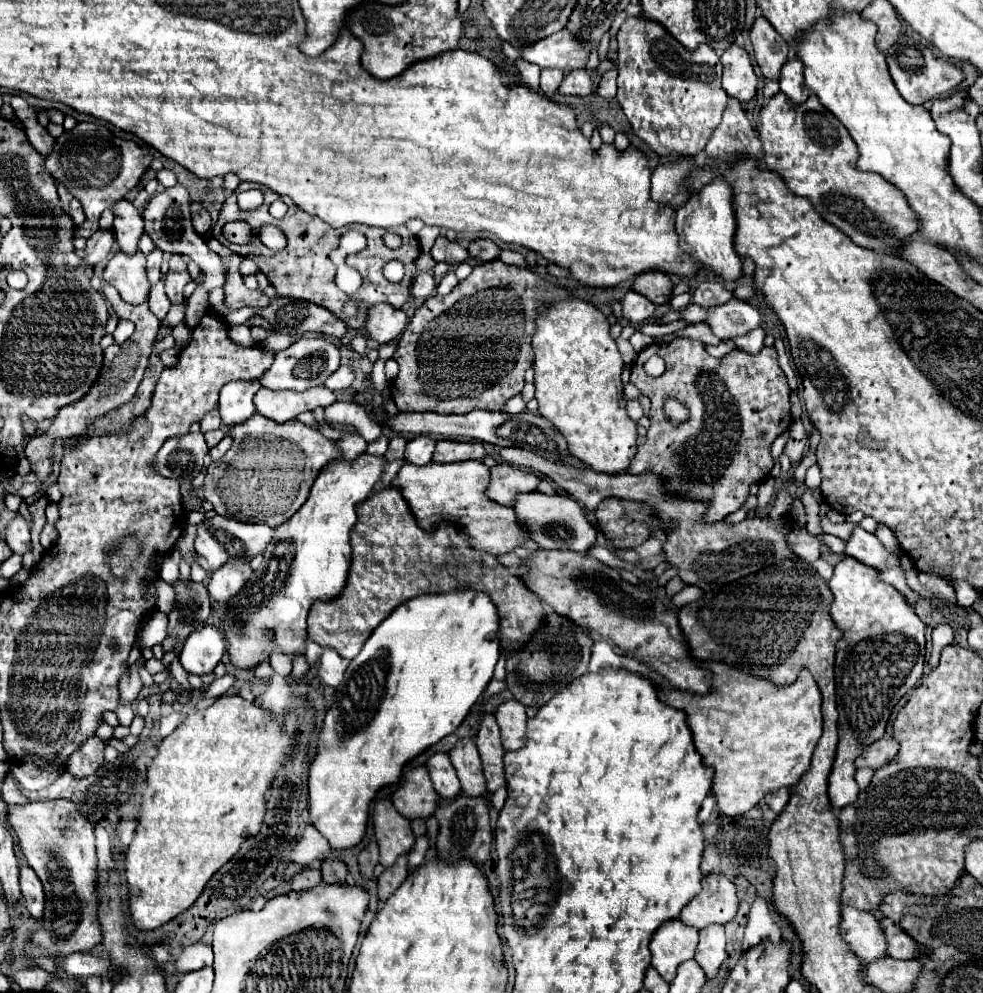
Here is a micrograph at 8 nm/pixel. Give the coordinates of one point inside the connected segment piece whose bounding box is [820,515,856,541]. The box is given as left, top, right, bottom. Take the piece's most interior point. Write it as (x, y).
(843, 531)

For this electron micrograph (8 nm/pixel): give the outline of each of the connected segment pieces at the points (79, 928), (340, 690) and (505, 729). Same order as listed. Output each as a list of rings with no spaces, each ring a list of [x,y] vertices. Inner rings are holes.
[[[66,799],[8,805],[6,817],[28,865],[40,877],[46,895],[42,925],[32,933],[30,943],[40,947],[56,965],[66,955],[94,949],[102,943],[102,929],[98,923],[98,873],[92,823]]]
[[[458,591],[458,593],[444,593],[444,595],[420,595],[420,597],[414,597],[414,599],[406,601],[392,615],[388,615],[374,629],[374,633],[368,637],[368,641],[364,643],[362,651],[350,661],[342,683],[336,687],[334,703],[326,711],[324,725],[322,725],[320,737],[318,737],[316,755],[312,759],[310,773],[308,773],[308,797],[310,797],[308,799],[308,813],[310,813],[310,821],[328,839],[332,849],[350,849],[350,847],[356,847],[364,839],[366,823],[368,823],[368,809],[370,809],[370,801],[374,799],[374,795],[382,787],[398,783],[400,777],[402,777],[402,767],[408,761],[412,761],[414,757],[424,753],[428,747],[436,745],[442,737],[454,733],[458,729],[458,725],[464,721],[464,717],[468,715],[470,707],[484,693],[488,681],[492,679],[494,667],[496,667],[496,663],[500,659],[500,639],[498,639],[498,627],[500,625],[498,623],[500,623],[500,617],[498,617],[498,613],[494,609],[494,603],[484,593]]]
[[[506,701],[496,711],[496,721],[502,731],[506,751],[518,751],[526,743],[526,707],[518,701]]]

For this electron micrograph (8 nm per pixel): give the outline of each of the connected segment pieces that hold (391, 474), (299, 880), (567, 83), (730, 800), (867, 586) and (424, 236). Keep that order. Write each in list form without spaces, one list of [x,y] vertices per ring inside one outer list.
[[[386,461],[384,475],[382,475],[382,483],[384,483],[384,485],[388,485],[388,483],[390,483],[390,481],[396,477],[398,467],[402,467],[402,463],[404,463],[404,461]]]
[[[302,869],[298,875],[294,875],[292,889],[294,891],[304,891],[304,889],[312,889],[320,883],[322,883],[322,875],[320,875],[318,869]]]
[[[578,69],[564,77],[558,93],[560,95],[590,95],[590,89],[592,89],[590,73],[586,69]]]
[[[700,663],[700,667],[710,669],[712,673],[712,687],[708,695],[694,695],[664,683],[656,683],[656,689],[662,703],[686,713],[686,723],[692,731],[696,751],[702,755],[702,763],[714,769],[710,793],[716,797],[720,813],[734,817],[750,811],[766,793],[772,793],[780,787],[796,785],[800,775],[806,773],[818,739],[822,737],[822,695],[808,671],[802,671],[798,681],[794,681],[792,685],[774,687],[774,683],[750,677],[722,663]]]
[[[844,557],[834,567],[834,575],[828,581],[828,587],[834,595],[830,615],[832,615],[832,621],[838,625],[838,629],[842,631],[842,639],[836,645],[836,669],[834,669],[836,671],[836,703],[838,703],[838,713],[840,713],[840,719],[838,719],[840,741],[838,741],[838,751],[832,765],[830,787],[828,787],[830,803],[836,811],[840,811],[842,807],[850,805],[860,793],[854,781],[854,771],[856,771],[854,759],[862,753],[862,749],[872,745],[876,739],[884,737],[886,723],[890,719],[894,705],[902,699],[902,695],[906,695],[922,679],[926,625],[918,619],[914,609],[910,609],[910,605],[902,601],[902,595],[892,585],[886,585],[878,579],[876,569],[862,565],[854,557]]]
[[[428,225],[418,233],[418,241],[420,241],[422,251],[426,251],[426,253],[428,253],[428,251],[432,249],[432,245],[434,245],[434,241],[436,241],[438,233],[440,233],[440,229],[438,229],[438,227],[428,227]]]

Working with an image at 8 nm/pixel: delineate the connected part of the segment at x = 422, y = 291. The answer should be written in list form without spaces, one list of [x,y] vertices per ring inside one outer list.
[[[428,271],[428,273],[418,273],[410,285],[410,295],[412,297],[422,297],[422,299],[428,299],[430,295],[434,295],[436,291],[436,281],[434,281],[434,275]]]

